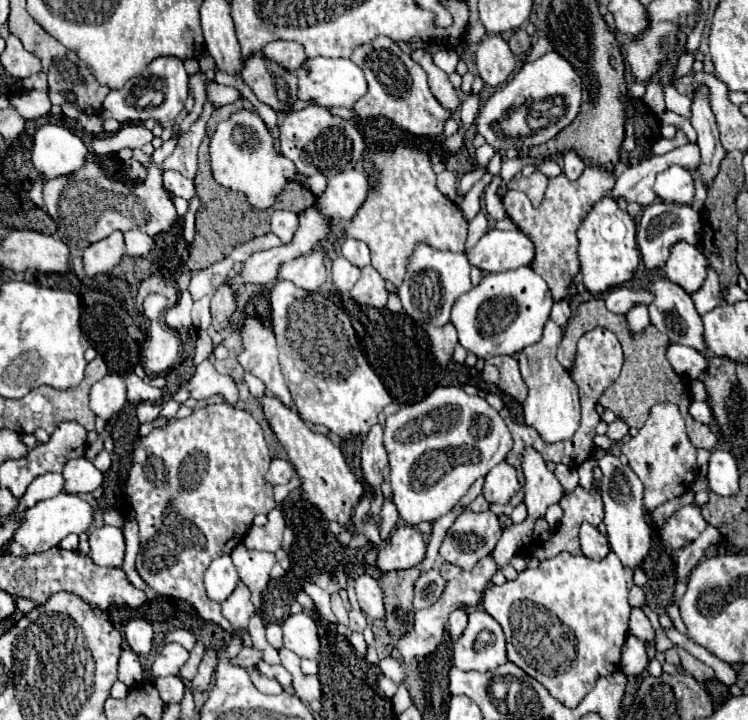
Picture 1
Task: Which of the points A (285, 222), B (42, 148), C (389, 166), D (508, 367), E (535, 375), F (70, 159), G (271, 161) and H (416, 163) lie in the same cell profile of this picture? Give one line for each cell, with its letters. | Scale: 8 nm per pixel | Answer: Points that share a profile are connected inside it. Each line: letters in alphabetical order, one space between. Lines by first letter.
A
B F
C H
D
E
G

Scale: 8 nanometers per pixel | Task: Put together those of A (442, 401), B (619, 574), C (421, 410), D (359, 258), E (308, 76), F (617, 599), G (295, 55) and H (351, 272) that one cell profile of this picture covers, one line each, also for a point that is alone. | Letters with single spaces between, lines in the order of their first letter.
A C
B F
D
E
G
H

